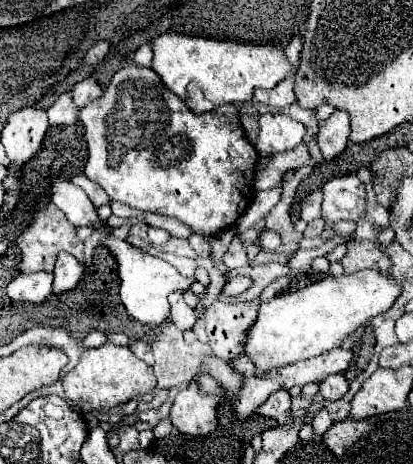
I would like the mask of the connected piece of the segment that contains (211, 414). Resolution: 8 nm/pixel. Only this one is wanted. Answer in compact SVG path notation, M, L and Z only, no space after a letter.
M193 379L189 387L175 397L169 419L183 435L207 437L218 426L217 405L221 401L219 395L201 395L197 381Z

